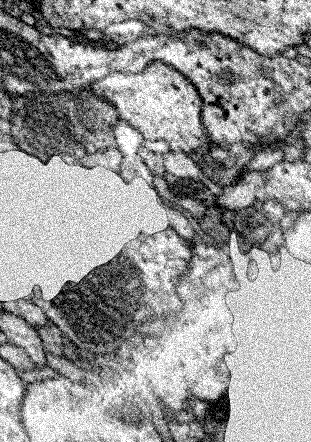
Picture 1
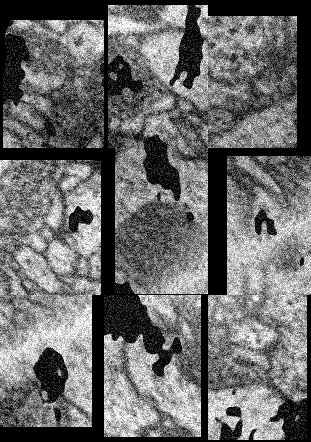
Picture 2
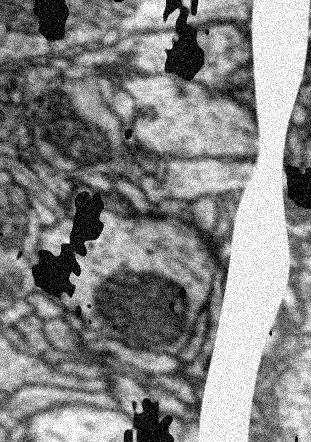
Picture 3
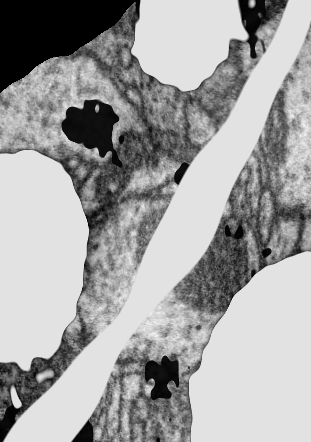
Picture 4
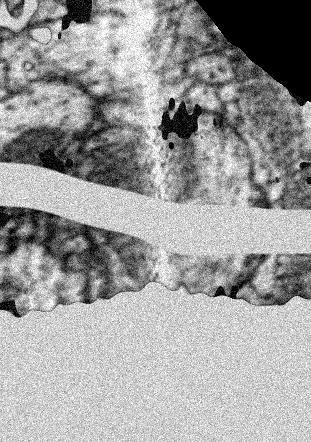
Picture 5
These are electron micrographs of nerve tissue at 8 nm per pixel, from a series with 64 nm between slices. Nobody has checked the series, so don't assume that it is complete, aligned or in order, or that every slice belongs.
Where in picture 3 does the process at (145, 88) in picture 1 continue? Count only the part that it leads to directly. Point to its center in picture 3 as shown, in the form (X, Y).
(182, 124)

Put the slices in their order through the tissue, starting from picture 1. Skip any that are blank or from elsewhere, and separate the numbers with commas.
1, 5, 2, 4, 3

